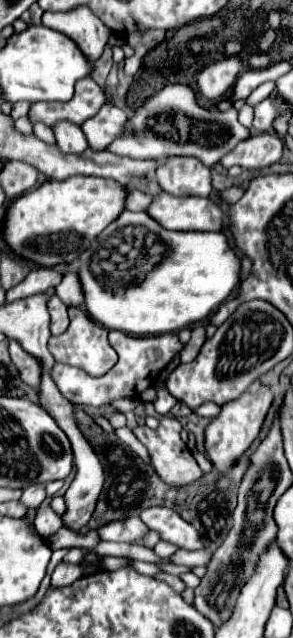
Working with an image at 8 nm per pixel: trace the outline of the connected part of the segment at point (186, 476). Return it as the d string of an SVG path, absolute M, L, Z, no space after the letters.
M162 416L156 430L150 430L146 426L136 426L134 428L134 436L146 446L146 450L150 454L150 464L152 464L154 472L168 486L176 486L176 488L192 484L192 482L196 482L202 476L202 470L196 468L196 460L192 458L188 446L182 444L182 440L180 440L180 430L182 430L180 422L176 418L170 418L170 416Z

